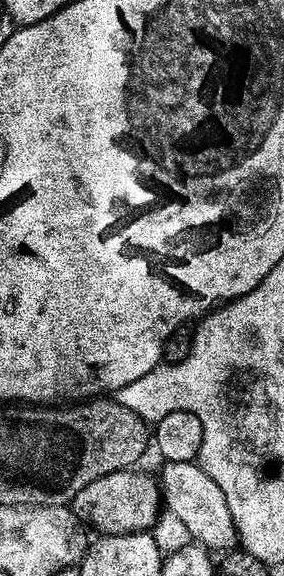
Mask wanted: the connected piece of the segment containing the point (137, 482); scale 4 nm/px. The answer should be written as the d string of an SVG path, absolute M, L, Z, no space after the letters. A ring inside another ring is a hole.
M136 470L113 472L101 476L83 487L69 506L73 514L90 528L95 527L102 536L146 532L154 527L161 515L163 496L160 484L153 476Z

